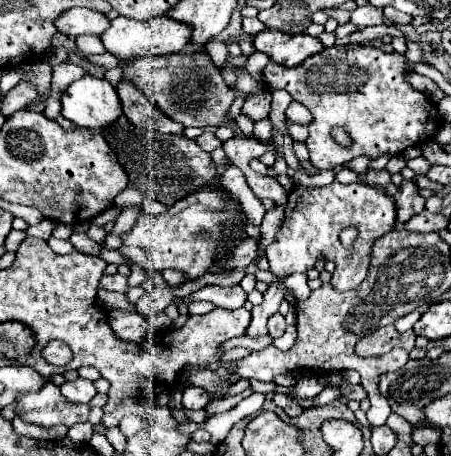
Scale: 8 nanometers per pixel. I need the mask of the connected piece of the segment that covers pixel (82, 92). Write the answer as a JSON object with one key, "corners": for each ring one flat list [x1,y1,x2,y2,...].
{"corners":[[84,75,62,93,62,115,78,127,106,129,122,115,116,89,98,77]]}

